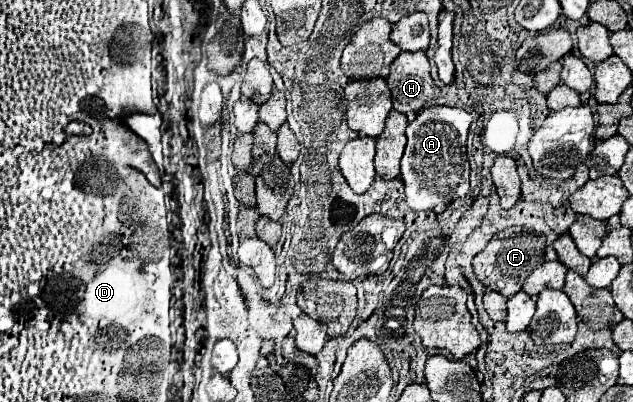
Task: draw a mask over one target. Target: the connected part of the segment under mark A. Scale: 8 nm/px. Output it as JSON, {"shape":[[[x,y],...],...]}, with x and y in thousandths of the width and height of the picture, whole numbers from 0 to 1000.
{"shape":[[[678,264],[643,313],[643,363],[633,393],[640,498],[649,522],[687,522],[697,532],[719,493],[741,483],[741,398],[735,348],[744,284],[712,264]]]}

